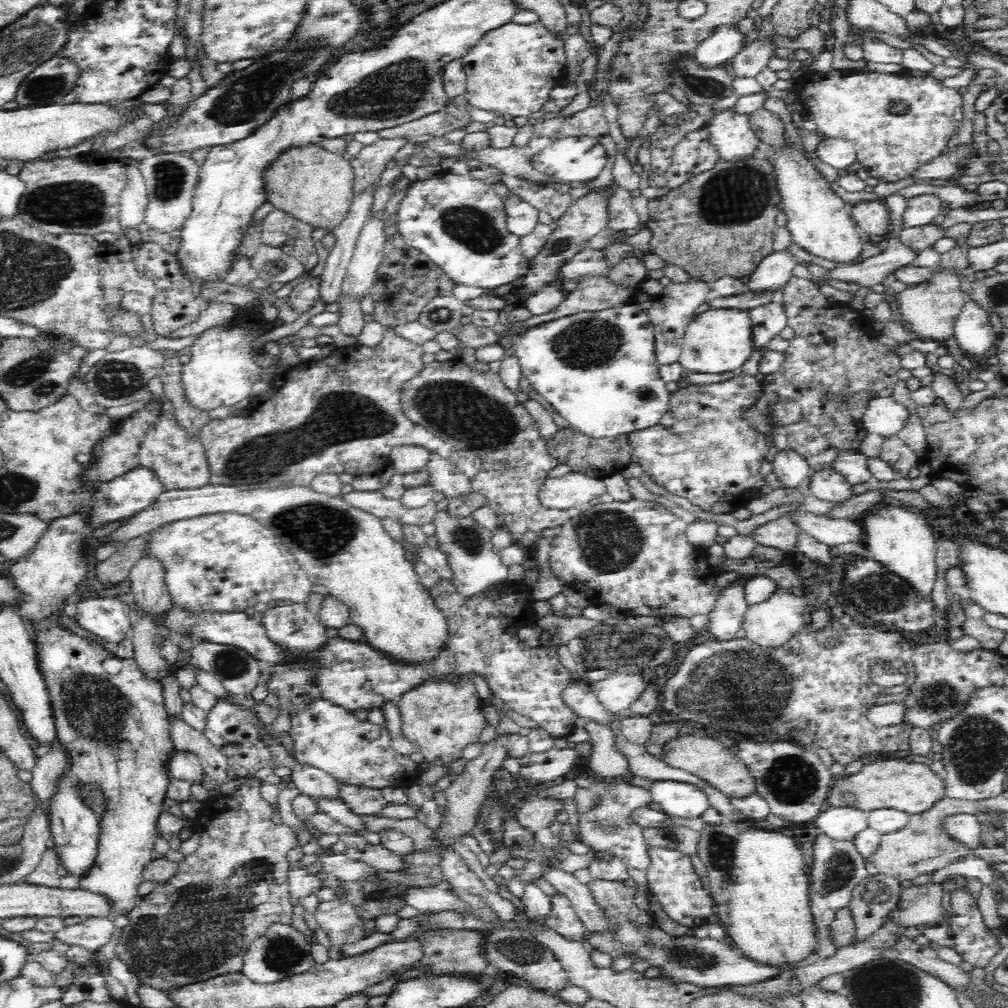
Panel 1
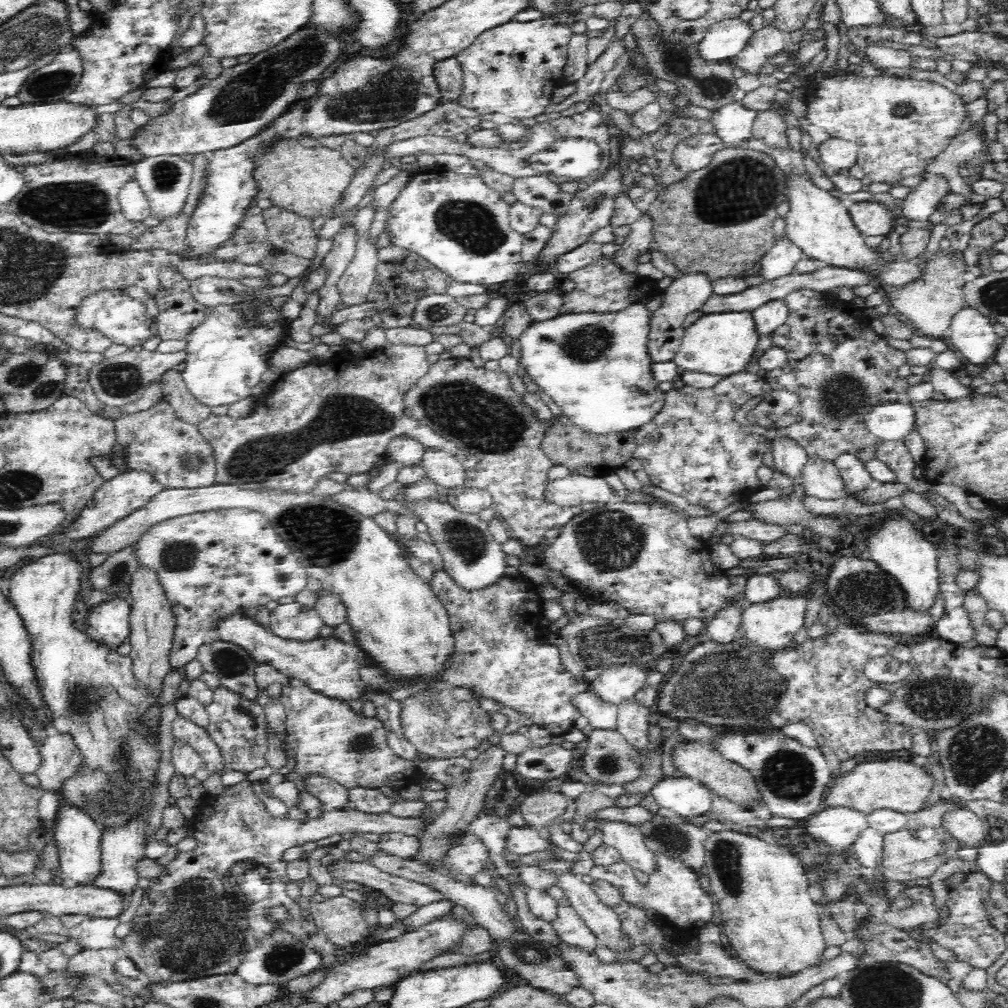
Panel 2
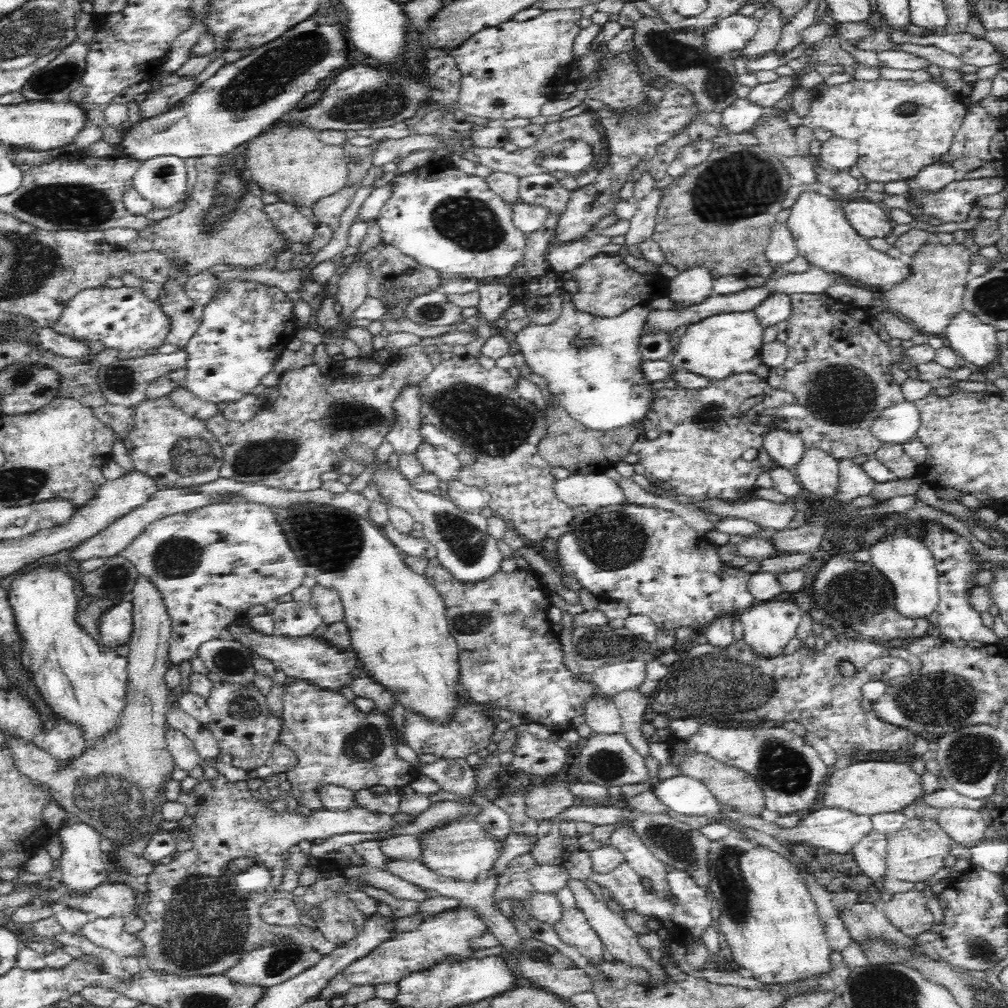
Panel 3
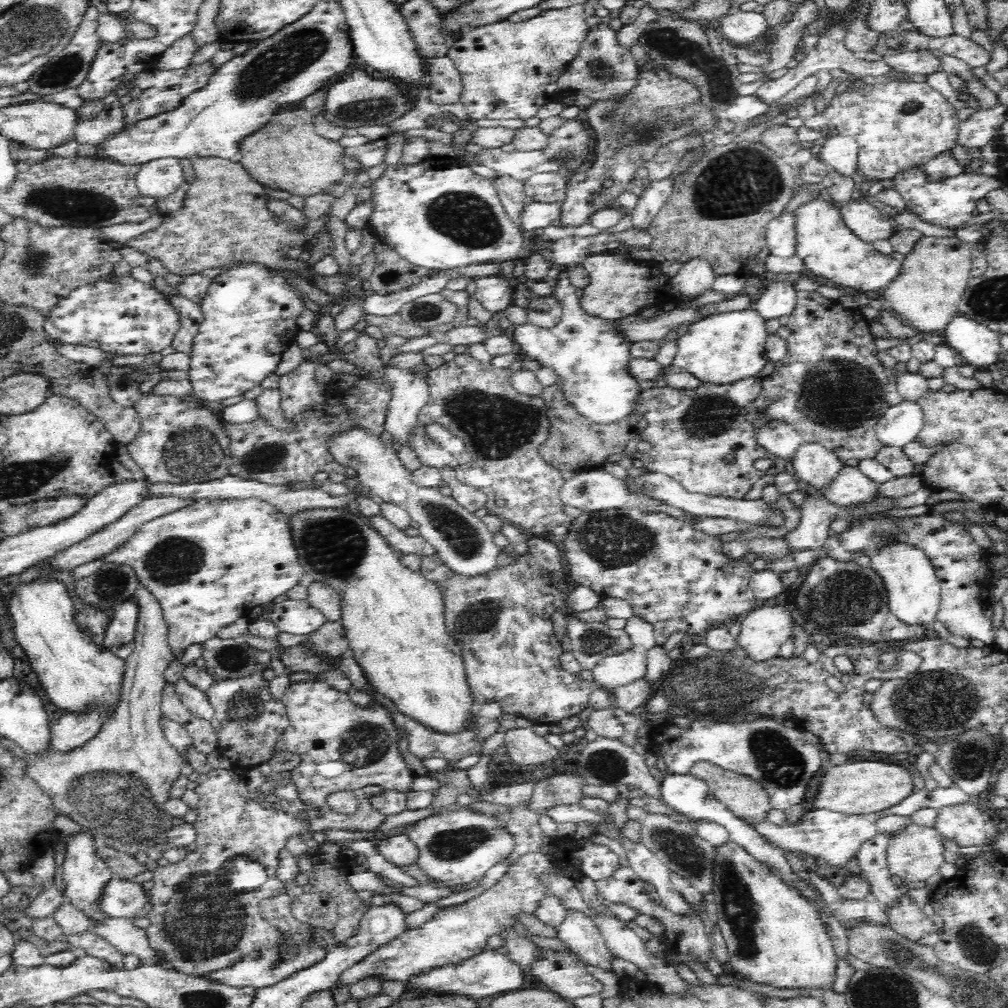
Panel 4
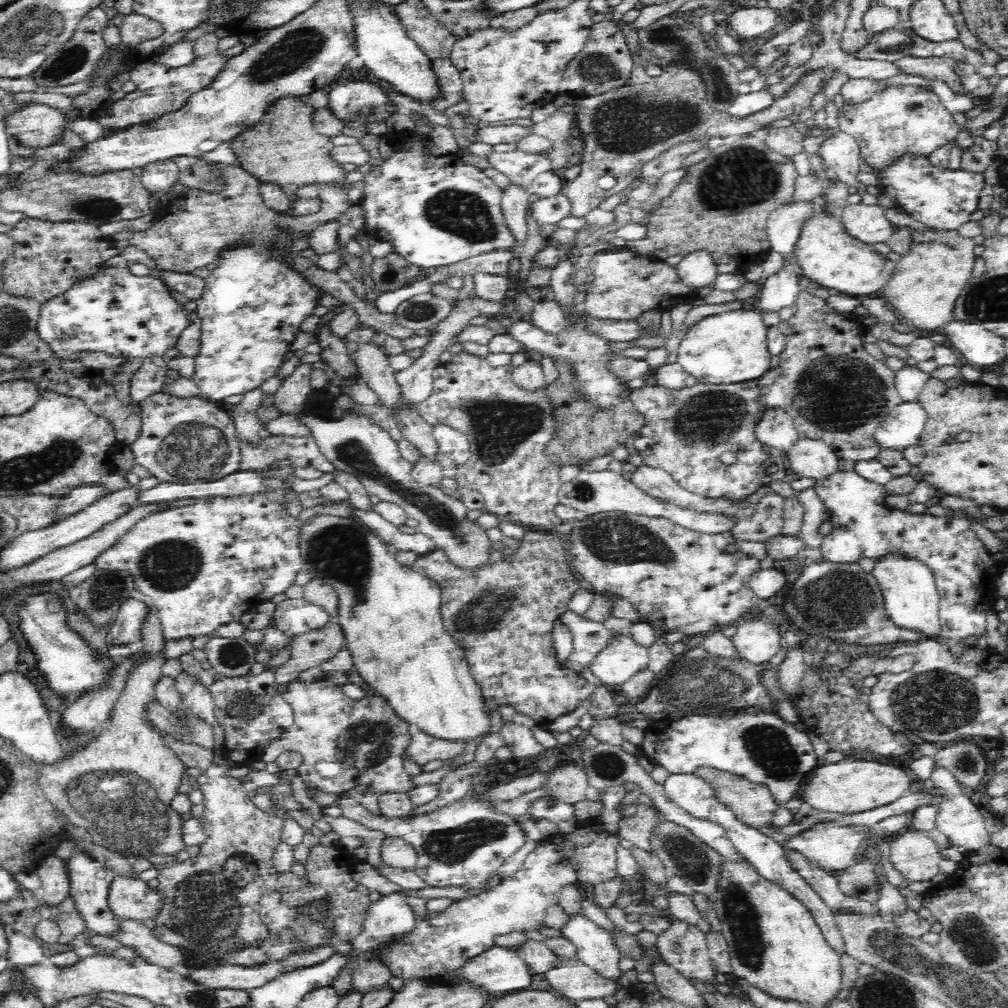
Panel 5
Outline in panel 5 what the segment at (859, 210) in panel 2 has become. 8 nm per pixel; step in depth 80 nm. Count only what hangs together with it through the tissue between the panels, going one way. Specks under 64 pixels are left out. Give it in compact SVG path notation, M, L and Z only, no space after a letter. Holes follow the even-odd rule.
M848 202L838 211L838 216L850 236L868 244L886 243L897 229L888 221L885 209L880 205L851 204Z

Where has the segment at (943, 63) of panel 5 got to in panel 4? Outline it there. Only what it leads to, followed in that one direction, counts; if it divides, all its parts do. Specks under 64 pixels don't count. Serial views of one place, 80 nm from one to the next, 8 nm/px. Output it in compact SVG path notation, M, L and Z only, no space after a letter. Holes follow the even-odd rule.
M918 50L882 56L882 60L893 70L908 74L927 76L942 70L939 58Z

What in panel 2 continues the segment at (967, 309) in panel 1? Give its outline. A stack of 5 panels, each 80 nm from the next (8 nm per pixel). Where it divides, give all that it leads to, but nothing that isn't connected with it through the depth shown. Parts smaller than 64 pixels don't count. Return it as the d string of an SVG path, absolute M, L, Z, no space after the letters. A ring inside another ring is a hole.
M966 306L960 312L954 315L951 320L950 331L947 335L947 341L959 350L967 359L967 366L988 365L996 354L1000 340L996 337L994 322L986 317L984 313L979 312L973 306Z

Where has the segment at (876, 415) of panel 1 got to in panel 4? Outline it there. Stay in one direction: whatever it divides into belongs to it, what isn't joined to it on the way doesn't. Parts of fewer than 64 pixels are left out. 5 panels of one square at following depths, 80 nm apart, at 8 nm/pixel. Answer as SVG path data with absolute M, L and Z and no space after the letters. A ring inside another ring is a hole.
M902 401L900 404L895 404L890 408L887 408L882 416L875 424L876 438L883 444L883 446L906 446L909 442L917 440L917 434L923 427L923 410L917 402L914 401Z

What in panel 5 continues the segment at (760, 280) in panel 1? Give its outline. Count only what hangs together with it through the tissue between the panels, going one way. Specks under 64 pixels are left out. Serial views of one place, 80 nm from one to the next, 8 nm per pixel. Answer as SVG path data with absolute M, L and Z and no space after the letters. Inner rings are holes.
M791 201L772 212L766 226L770 250L783 258L794 254L803 221L813 207L812 201Z

